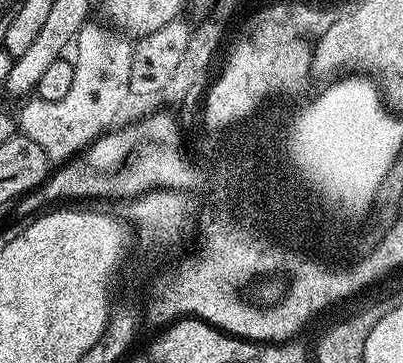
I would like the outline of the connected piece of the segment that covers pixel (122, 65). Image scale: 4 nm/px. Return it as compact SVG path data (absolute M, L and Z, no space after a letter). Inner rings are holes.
M94 24L84 26L75 41L77 54L73 57L73 83L68 95L59 101L41 101L37 96L32 97L21 114L18 113L18 127L24 137L40 144L54 163L61 164L73 158L101 136L120 114L123 104L130 101L132 47L113 36Z

